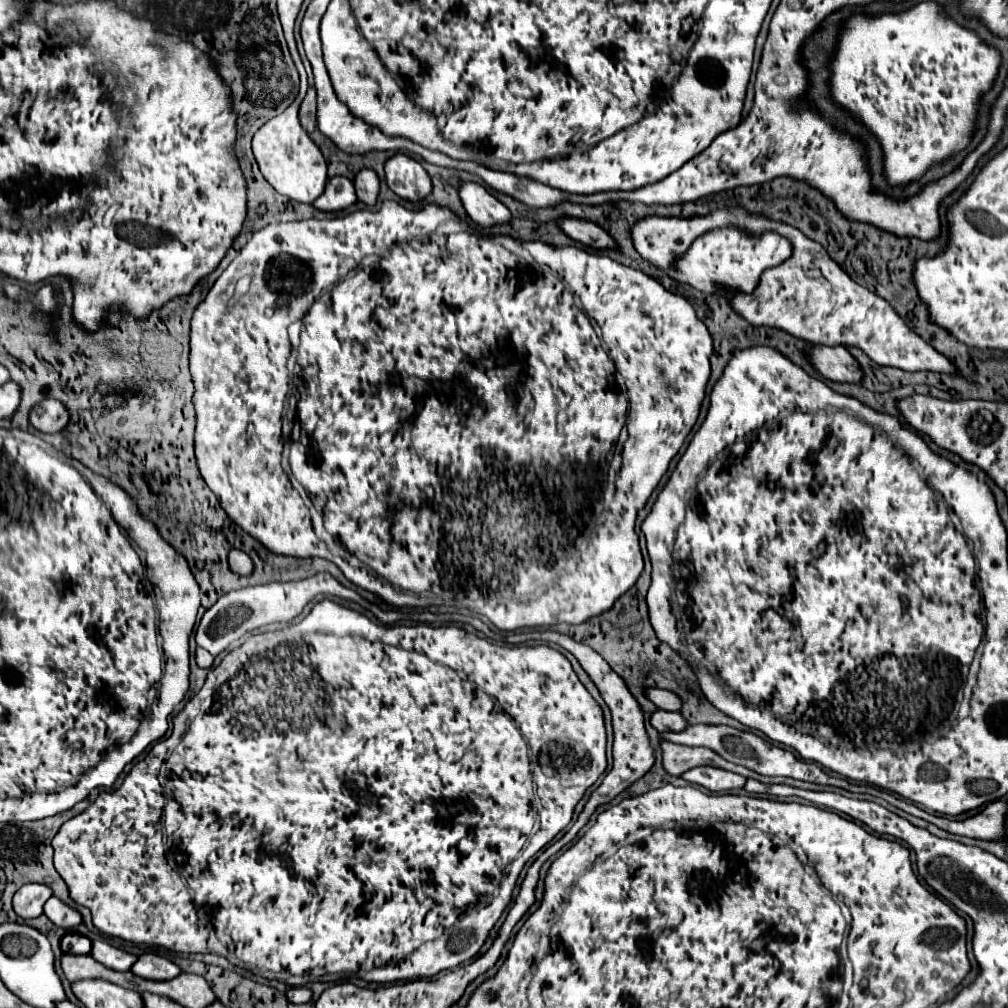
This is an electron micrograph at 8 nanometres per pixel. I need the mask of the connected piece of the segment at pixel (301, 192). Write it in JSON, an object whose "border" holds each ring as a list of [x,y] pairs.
{"border":[[[296,99],[286,111],[282,111],[280,115],[264,123],[252,139],[252,149],[262,175],[278,193],[300,203],[314,203],[318,195],[322,195],[328,179],[326,161],[318,145],[302,129],[298,121],[298,107],[300,107],[300,99]]]}

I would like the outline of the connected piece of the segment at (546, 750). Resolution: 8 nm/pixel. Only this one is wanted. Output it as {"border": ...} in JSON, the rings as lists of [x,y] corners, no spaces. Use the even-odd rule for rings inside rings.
{"border":[[[324,599],[324,601],[316,603],[312,607],[312,611],[300,623],[248,637],[238,649],[230,651],[218,667],[210,669],[204,687],[184,705],[184,709],[172,719],[172,723],[174,723],[172,735],[166,737],[164,741],[158,741],[158,745],[152,747],[154,753],[148,753],[142,761],[138,761],[118,789],[114,789],[110,793],[100,793],[100,797],[86,811],[82,811],[82,815],[72,817],[70,821],[66,821],[60,827],[60,831],[52,839],[54,867],[60,873],[60,877],[66,881],[66,885],[70,889],[70,899],[74,903],[90,909],[92,923],[100,931],[104,931],[112,937],[120,937],[124,941],[132,941],[132,943],[166,947],[166,949],[176,951],[176,953],[206,953],[206,951],[216,953],[220,957],[226,957],[230,963],[234,963],[242,969],[256,971],[258,975],[262,975],[266,979],[284,981],[288,985],[290,985],[290,979],[288,979],[290,975],[292,977],[304,977],[304,975],[322,977],[322,975],[342,975],[342,973],[364,975],[364,980],[368,982],[395,983],[411,978],[434,977],[442,971],[450,971],[450,969],[458,967],[460,963],[470,961],[474,955],[478,955],[478,951],[486,943],[490,931],[494,929],[496,921],[500,919],[504,909],[510,905],[512,891],[516,887],[516,881],[518,881],[518,875],[520,875],[522,867],[530,861],[530,857],[534,857],[544,845],[548,845],[572,821],[574,807],[578,805],[578,801],[582,799],[586,789],[592,787],[596,783],[596,779],[606,771],[604,711],[592,699],[592,695],[586,691],[586,687],[580,683],[580,679],[574,673],[570,661],[560,651],[556,651],[556,649],[543,643],[530,647],[526,644],[511,645],[498,642],[478,637],[474,633],[468,633],[468,631],[464,631],[456,625],[444,625],[444,627],[396,625],[396,627],[386,627],[386,625],[380,625],[380,623],[368,619],[360,611],[348,609],[348,607],[344,607],[344,605],[340,605],[332,599]],[[150,757],[154,757],[154,785],[150,785]],[[516,857],[518,857],[518,871],[512,869],[512,865],[516,863]],[[424,945],[428,945],[428,947],[432,945],[432,951],[418,951]]]}

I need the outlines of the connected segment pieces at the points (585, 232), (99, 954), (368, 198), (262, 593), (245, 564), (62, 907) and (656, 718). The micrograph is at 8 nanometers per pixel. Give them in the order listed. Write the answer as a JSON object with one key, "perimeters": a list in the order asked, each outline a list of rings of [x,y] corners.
{"perimeters":[[[[562,217],[558,221],[558,225],[568,237],[572,237],[572,239],[584,243],[584,245],[590,245],[592,249],[618,249],[616,241],[602,227],[598,227],[596,223]]],[[[94,941],[92,943],[92,957],[96,961],[100,961],[102,965],[106,965],[110,969],[116,969],[116,971],[130,971],[134,961],[138,959],[136,955],[126,953],[126,951],[118,949],[118,947],[112,947],[106,941]]],[[[362,169],[354,179],[354,187],[356,187],[358,201],[362,201],[364,205],[370,205],[370,207],[376,203],[378,191],[380,191],[380,181],[372,169]]],[[[316,573],[310,579],[302,579],[302,581],[286,581],[286,583],[268,583],[268,585],[254,585],[254,587],[242,587],[236,591],[230,591],[226,595],[222,595],[214,607],[210,607],[198,629],[196,629],[196,643],[206,649],[210,655],[218,655],[224,649],[228,649],[230,643],[238,641],[244,633],[254,631],[258,627],[270,625],[270,623],[278,623],[278,621],[290,621],[296,615],[302,613],[304,605],[308,601],[312,601],[316,595],[332,595],[332,597],[342,597],[348,601],[356,601],[360,603],[362,597],[354,591],[348,589],[344,585],[340,585],[330,573]]],[[[232,549],[230,551],[228,563],[230,563],[230,569],[234,573],[238,573],[238,575],[250,575],[252,573],[252,559],[240,549]]],[[[50,897],[44,905],[44,915],[58,927],[64,927],[64,929],[72,929],[76,925],[82,923],[82,917],[76,909],[68,907],[66,903],[62,903],[58,897]]],[[[662,709],[652,715],[650,723],[660,733],[664,733],[664,731],[682,731],[688,725],[688,721],[680,713],[668,713],[668,711],[662,711]]]]}

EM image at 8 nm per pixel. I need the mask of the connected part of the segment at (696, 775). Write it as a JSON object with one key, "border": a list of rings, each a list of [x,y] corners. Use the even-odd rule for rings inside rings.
{"border":[[[716,767],[690,769],[682,775],[682,779],[686,779],[688,783],[694,783],[694,785],[702,785],[704,789],[708,789],[712,793],[742,789],[746,783],[746,779],[742,775],[736,775],[736,773],[730,773],[724,769],[716,769]]]}

